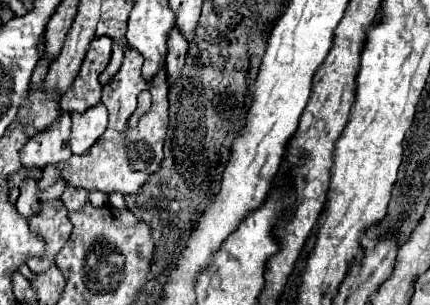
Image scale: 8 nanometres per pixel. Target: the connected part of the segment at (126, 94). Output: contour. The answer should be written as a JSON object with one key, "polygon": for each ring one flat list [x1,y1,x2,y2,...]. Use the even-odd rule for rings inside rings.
{"polygon":[[129,46,125,50,125,58,123,58,119,72,103,86,101,102,105,104,105,108,109,112,107,130,85,154,71,156,67,162,63,162,61,172,59,172,59,164,47,166,41,172,39,188,49,188,63,176,67,180,67,184,77,186,77,188,101,190,105,194,109,194,109,192,133,194,159,168,159,164,163,160,163,140,165,140,167,122,169,122,167,72,165,72,165,68,159,68,157,74,151,80,147,80,141,76,141,64,143,64,141,54],[143,90,151,92,151,108,143,116,139,116,139,122,131,128,131,126,127,126,127,122,129,122,131,114,137,110,137,96]]}

